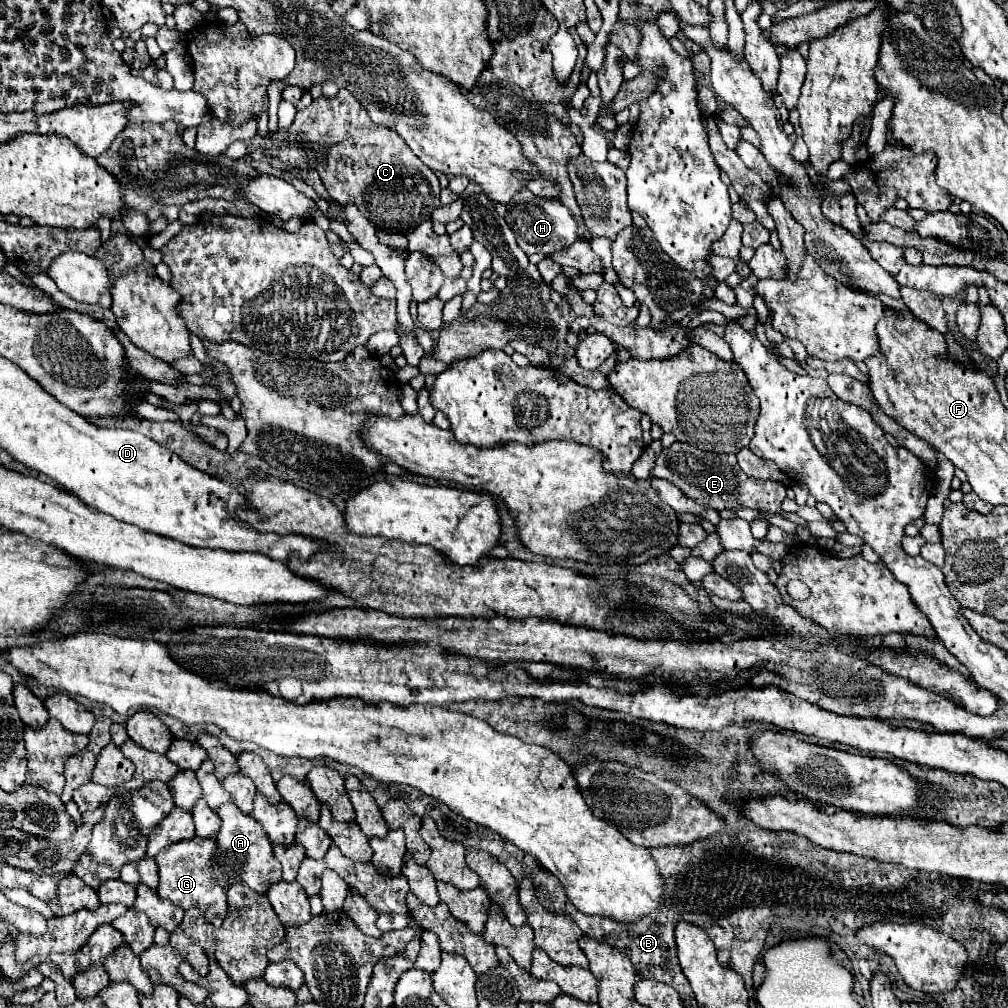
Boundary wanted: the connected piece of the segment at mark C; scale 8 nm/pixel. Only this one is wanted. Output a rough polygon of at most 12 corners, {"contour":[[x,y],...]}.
{"contour":[[346,88],[276,136],[328,152],[328,194],[406,234],[440,206],[436,174]]}

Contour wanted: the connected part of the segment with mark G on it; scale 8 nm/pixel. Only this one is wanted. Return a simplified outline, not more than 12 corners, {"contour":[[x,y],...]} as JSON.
{"contour":[[216,838],[164,848],[156,888],[162,900],[198,908],[218,928],[228,912],[214,880]]}

